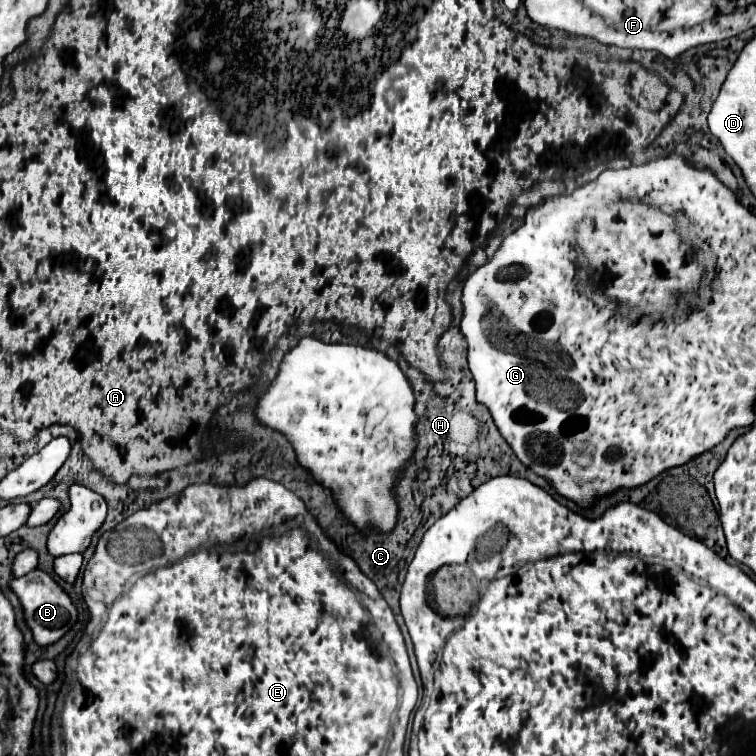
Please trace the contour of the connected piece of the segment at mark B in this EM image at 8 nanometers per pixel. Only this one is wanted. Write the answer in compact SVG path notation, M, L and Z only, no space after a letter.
M38 568L32 570L32 572L28 572L26 576L12 578L10 590L18 596L18 600L22 604L22 612L24 612L24 622L32 630L34 642L38 646L54 644L76 622L76 608L70 602L68 594L46 572L42 572Z

